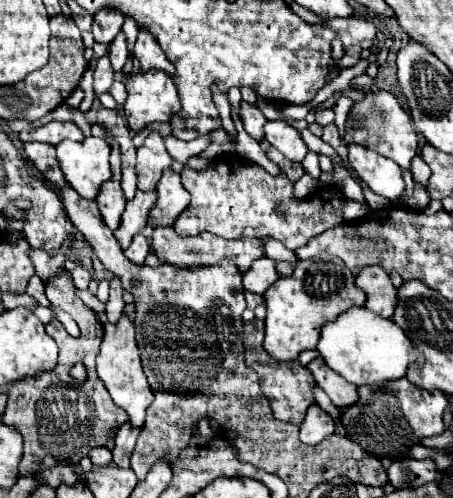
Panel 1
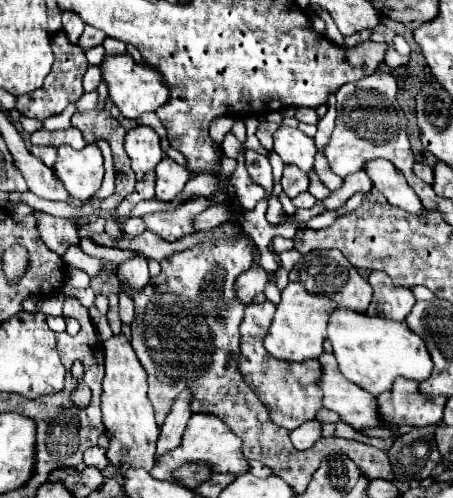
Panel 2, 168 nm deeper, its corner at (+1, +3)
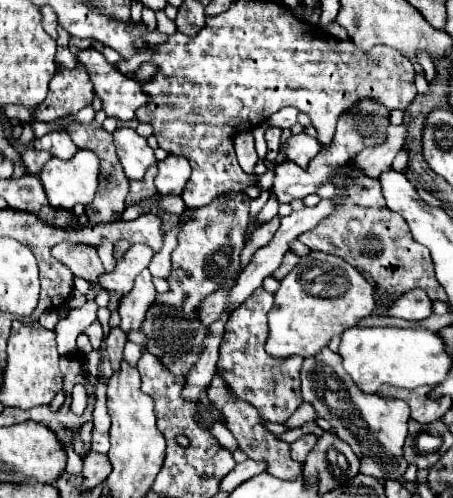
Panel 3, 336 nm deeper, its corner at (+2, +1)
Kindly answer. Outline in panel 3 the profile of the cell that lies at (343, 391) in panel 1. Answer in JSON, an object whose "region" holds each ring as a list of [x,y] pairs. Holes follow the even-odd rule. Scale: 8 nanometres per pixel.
{"region":[[[324,351],[316,357],[306,357],[302,363],[302,399],[312,403],[316,413],[330,421],[334,433],[346,441],[360,459],[360,473],[378,481],[404,481],[408,461],[402,457],[404,439],[408,435],[408,405],[398,399],[370,395],[352,383],[340,359],[330,365]]]}

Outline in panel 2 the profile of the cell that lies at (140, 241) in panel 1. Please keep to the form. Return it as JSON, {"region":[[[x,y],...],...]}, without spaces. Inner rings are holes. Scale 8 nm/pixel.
{"region":[[[135,253],[131,259],[123,261],[119,265],[119,279],[127,279],[135,289],[143,289],[147,285],[149,277],[149,267],[147,267],[147,257],[143,253]]]}

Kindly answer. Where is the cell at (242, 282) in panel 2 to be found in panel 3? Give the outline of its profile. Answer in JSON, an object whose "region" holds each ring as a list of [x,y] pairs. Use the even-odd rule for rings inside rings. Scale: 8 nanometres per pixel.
{"region":[[[216,291],[216,293],[208,295],[204,301],[200,301],[200,305],[196,309],[196,315],[206,327],[210,323],[214,323],[214,319],[218,319],[218,315],[222,313],[222,307],[224,307],[224,301],[226,301],[228,293],[230,291]]]}

